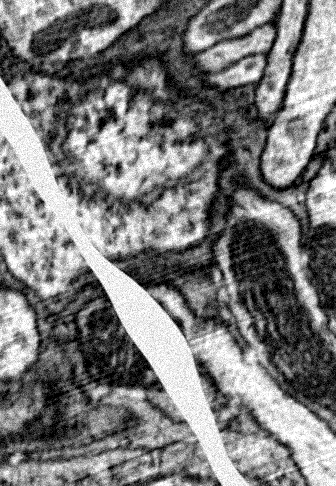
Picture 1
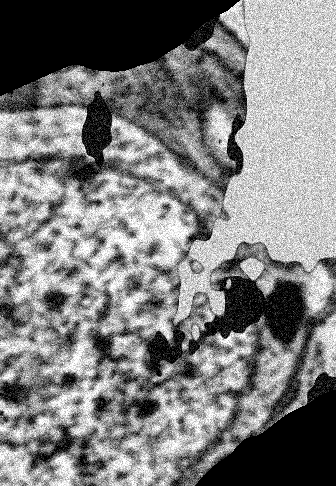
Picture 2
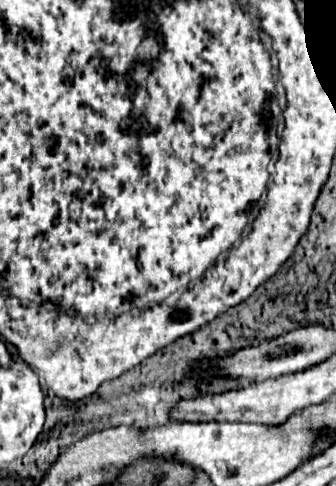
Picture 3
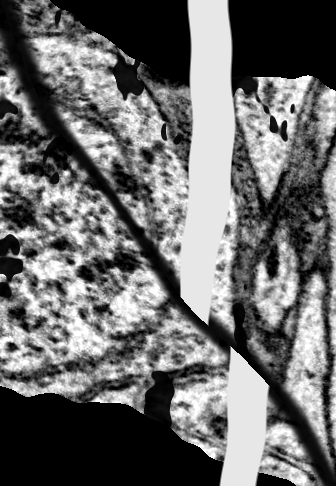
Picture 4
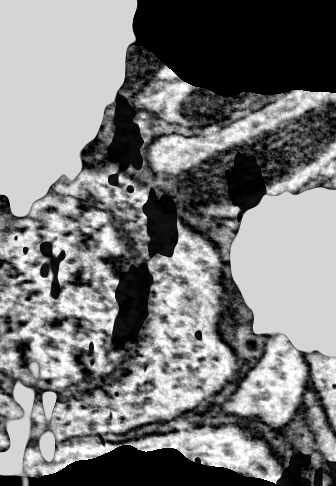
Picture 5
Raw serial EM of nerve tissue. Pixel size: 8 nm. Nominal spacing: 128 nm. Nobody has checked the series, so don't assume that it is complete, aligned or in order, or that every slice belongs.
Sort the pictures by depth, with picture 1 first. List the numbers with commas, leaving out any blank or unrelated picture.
1, 5, 4, 3, 2

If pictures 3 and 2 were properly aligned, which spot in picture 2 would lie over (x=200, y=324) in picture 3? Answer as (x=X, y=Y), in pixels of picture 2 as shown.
(x=212, y=181)

